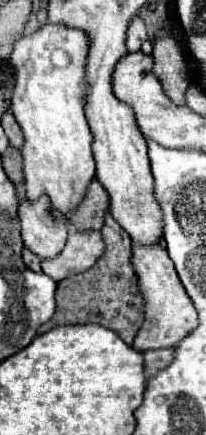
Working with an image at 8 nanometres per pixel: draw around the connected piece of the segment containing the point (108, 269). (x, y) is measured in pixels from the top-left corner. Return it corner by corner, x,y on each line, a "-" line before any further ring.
110,213
104,217
104,227
100,229
100,233
106,243
104,255
94,263
92,269
84,271
82,275
66,277
58,283
56,313
48,323
38,329
38,333
46,333
48,329
60,325
98,323
116,331
126,345
132,345
142,325
142,295
138,289
138,279
130,265
130,235
116,223

